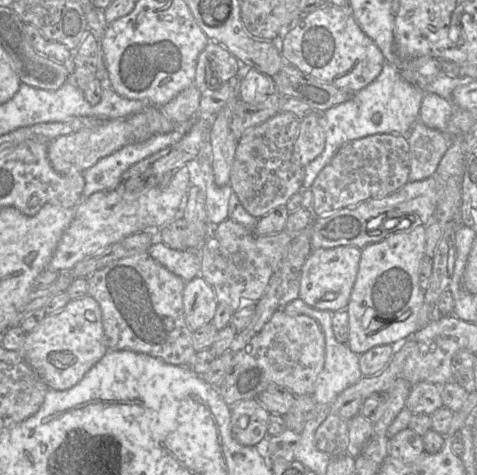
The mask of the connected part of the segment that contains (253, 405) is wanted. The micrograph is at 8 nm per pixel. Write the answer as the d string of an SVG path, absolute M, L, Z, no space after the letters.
M240 400L230 406L234 439L245 446L256 446L268 436L270 413L256 400Z

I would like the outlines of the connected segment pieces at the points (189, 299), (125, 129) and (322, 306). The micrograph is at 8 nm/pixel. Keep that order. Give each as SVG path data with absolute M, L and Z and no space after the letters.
M203 277L185 282L183 307L186 322L192 331L212 321L218 301L213 288Z
M110 119L94 128L82 129L53 139L48 143L47 157L58 173L67 174L71 169L77 169L83 173L101 158L132 143L135 143L134 135L127 119Z
M355 246L312 250L301 270L299 299L318 310L329 310L332 313L346 310L356 280L360 257L361 249Z

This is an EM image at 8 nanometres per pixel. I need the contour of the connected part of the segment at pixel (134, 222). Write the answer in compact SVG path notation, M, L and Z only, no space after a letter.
M186 167L174 172L167 187L154 186L139 192L106 190L82 199L74 208L74 218L64 231L47 266L48 270L69 271L89 255L140 232L154 232L177 218L182 218L191 188Z

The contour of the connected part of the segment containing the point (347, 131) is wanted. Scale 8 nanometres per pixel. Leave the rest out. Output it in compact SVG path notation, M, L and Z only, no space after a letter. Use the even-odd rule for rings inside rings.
M385 59L381 73L373 82L355 92L350 100L319 113L319 124L325 135L325 147L323 152L304 168L303 189L311 188L319 172L346 142L374 134L407 135L419 120L424 93L417 85L406 81L396 66ZM375 113L381 115L378 124L372 121Z

